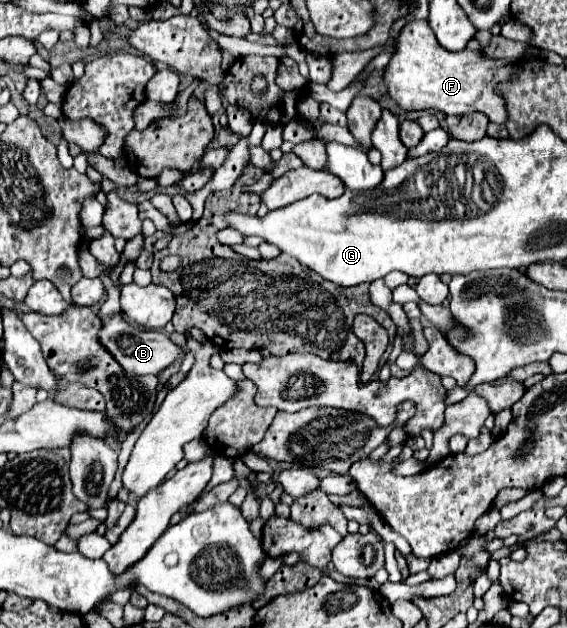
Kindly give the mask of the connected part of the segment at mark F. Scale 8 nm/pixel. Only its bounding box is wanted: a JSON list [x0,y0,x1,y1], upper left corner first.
[384,21,514,123]

